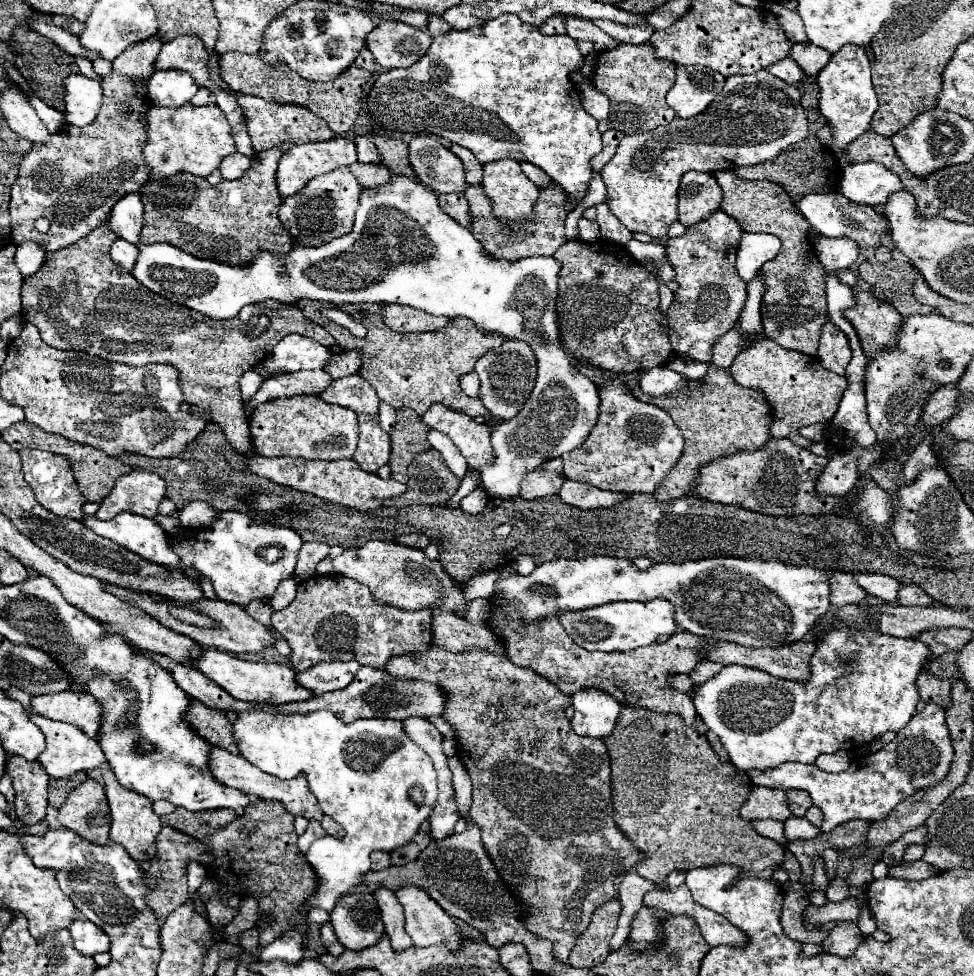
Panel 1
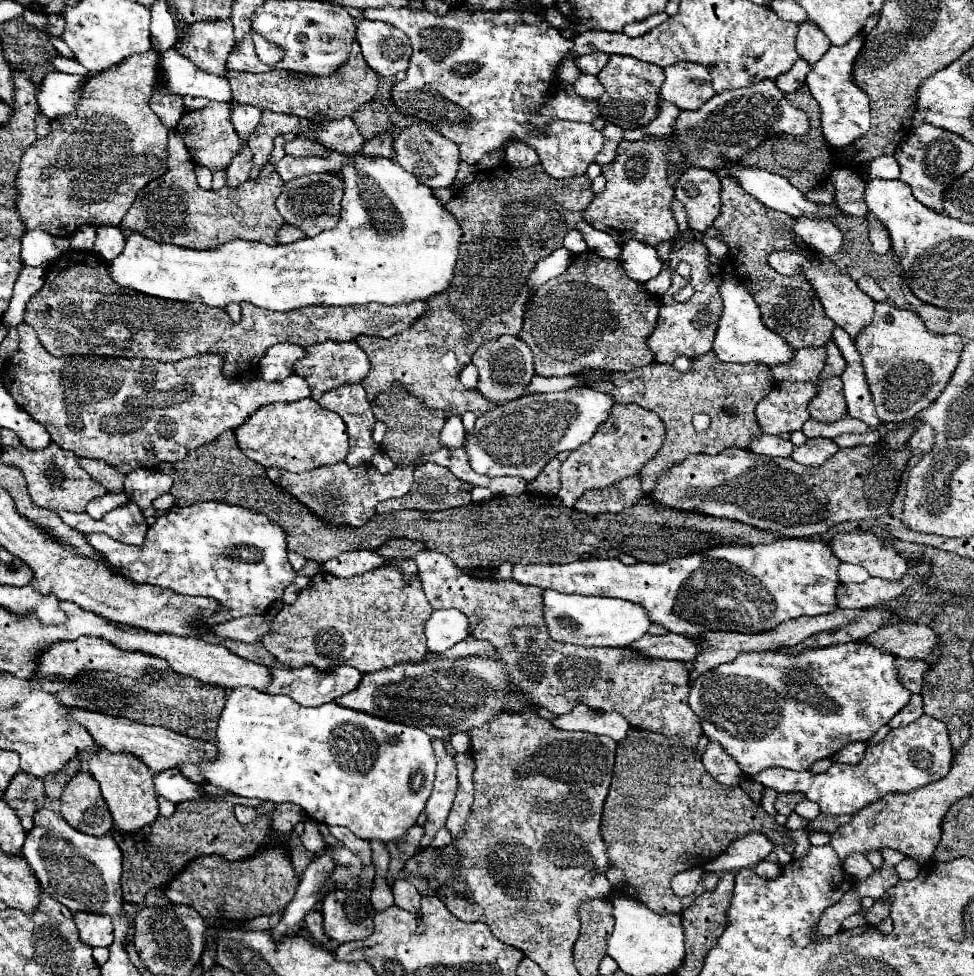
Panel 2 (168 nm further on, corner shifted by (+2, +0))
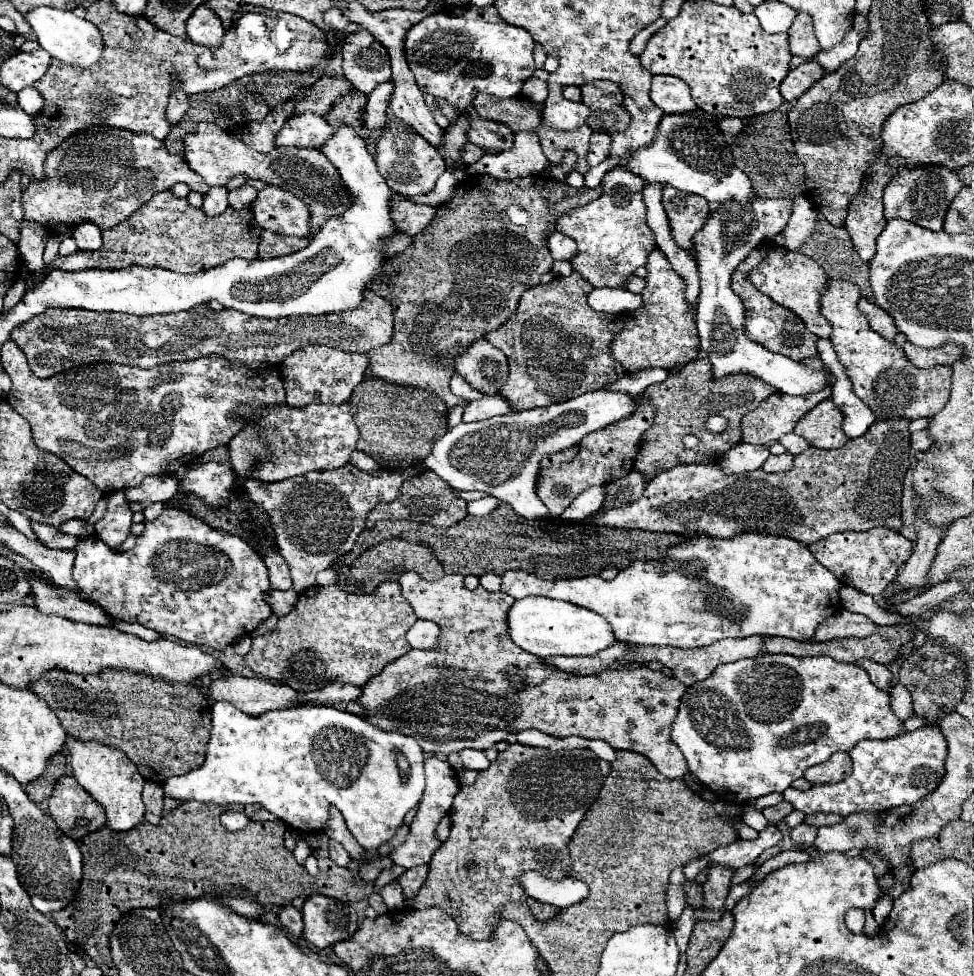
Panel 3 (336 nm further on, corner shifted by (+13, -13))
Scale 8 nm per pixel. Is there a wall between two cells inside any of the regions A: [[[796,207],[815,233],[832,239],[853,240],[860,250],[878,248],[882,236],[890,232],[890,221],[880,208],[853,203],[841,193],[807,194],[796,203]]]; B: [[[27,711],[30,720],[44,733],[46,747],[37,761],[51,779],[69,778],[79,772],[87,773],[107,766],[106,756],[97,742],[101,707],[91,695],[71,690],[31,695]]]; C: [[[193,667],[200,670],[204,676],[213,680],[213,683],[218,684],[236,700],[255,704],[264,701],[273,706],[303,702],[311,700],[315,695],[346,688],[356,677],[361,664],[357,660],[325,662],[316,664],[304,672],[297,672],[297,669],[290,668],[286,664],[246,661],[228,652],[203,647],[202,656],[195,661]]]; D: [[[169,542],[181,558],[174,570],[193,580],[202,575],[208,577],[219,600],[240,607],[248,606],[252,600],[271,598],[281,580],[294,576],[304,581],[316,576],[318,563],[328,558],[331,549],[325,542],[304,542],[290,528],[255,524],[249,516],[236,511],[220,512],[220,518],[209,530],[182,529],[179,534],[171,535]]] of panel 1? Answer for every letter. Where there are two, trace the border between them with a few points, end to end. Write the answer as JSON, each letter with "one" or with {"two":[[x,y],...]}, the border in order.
{"A":"one","B":{"two":[[28,712],[50,719],[73,723],[87,735],[96,739]]},"C":{"two":[[297,672],[296,680],[315,694]]},"D":{"two":[[305,542],[298,550],[293,571],[294,575]]}}

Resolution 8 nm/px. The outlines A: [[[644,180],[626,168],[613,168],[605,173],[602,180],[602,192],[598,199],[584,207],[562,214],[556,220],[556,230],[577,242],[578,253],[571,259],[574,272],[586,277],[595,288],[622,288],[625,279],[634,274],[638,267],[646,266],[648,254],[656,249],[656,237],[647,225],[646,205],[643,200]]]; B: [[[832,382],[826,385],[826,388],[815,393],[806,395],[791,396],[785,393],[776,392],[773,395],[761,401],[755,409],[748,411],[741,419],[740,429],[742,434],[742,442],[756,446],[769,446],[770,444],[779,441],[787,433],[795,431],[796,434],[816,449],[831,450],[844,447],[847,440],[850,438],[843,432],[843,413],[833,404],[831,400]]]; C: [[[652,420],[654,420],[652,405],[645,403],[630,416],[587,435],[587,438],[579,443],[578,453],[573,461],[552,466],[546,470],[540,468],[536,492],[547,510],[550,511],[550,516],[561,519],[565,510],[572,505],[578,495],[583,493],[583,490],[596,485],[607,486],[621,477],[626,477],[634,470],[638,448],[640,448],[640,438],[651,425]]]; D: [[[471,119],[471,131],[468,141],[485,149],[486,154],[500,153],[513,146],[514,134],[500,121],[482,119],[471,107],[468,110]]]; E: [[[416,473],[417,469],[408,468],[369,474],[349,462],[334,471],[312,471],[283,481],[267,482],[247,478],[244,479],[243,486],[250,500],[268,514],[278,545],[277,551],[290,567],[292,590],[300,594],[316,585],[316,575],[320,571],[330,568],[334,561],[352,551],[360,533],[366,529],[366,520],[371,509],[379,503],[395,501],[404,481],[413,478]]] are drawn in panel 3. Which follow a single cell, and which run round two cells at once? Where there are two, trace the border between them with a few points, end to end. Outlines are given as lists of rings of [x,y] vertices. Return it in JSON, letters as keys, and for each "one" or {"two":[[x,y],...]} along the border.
{"A":"one","B":{"two":[[830,398],[825,398],[813,406],[796,423],[795,430]]},"C":"one","D":"one","E":"one"}

